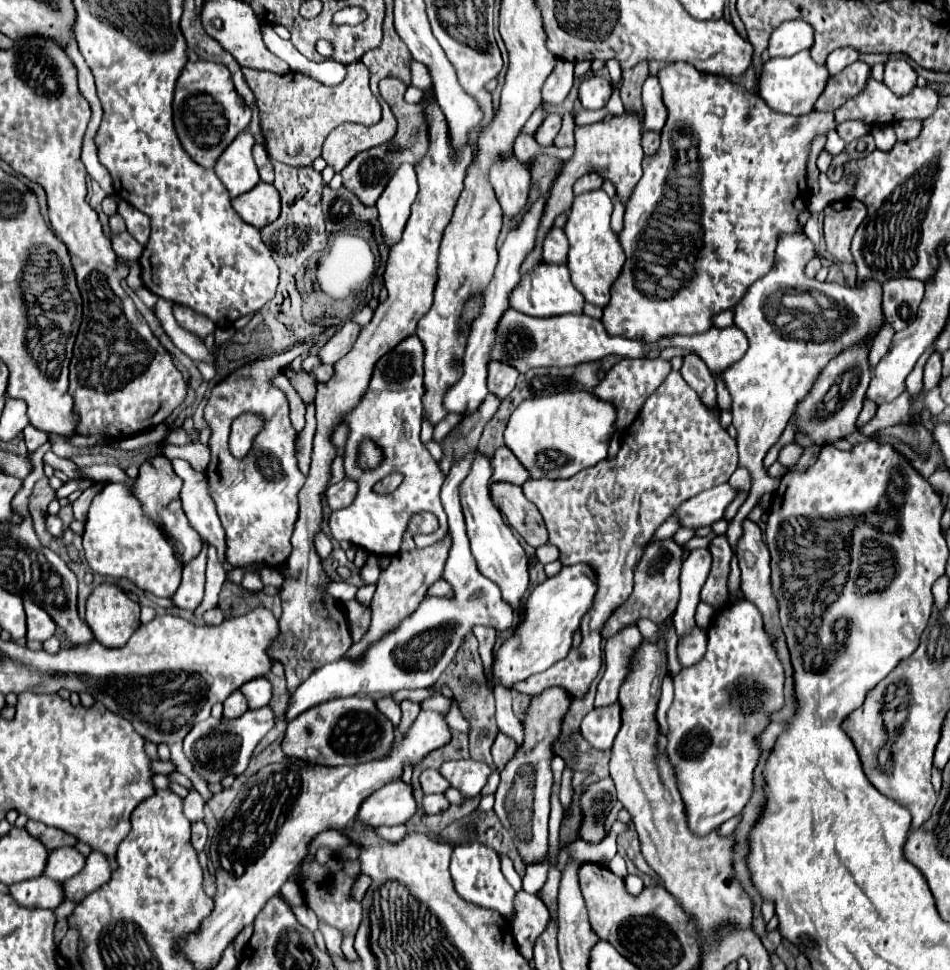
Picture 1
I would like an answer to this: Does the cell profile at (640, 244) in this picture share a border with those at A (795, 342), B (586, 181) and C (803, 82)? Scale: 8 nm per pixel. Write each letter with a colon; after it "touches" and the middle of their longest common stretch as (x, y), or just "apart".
A: touches (771, 266)
B: apart
C: touches (780, 112)

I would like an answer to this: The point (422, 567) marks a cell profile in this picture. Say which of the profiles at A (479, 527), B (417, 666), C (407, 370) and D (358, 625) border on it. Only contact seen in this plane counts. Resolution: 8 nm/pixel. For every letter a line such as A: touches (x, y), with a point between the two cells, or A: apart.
A: apart
B: touches (385, 631)
C: touches (431, 544)
D: touches (368, 627)

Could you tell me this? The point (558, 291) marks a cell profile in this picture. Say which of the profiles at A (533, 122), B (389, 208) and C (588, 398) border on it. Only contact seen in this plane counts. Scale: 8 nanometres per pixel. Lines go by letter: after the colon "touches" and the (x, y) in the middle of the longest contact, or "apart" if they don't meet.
A: apart
B: apart
C: apart

